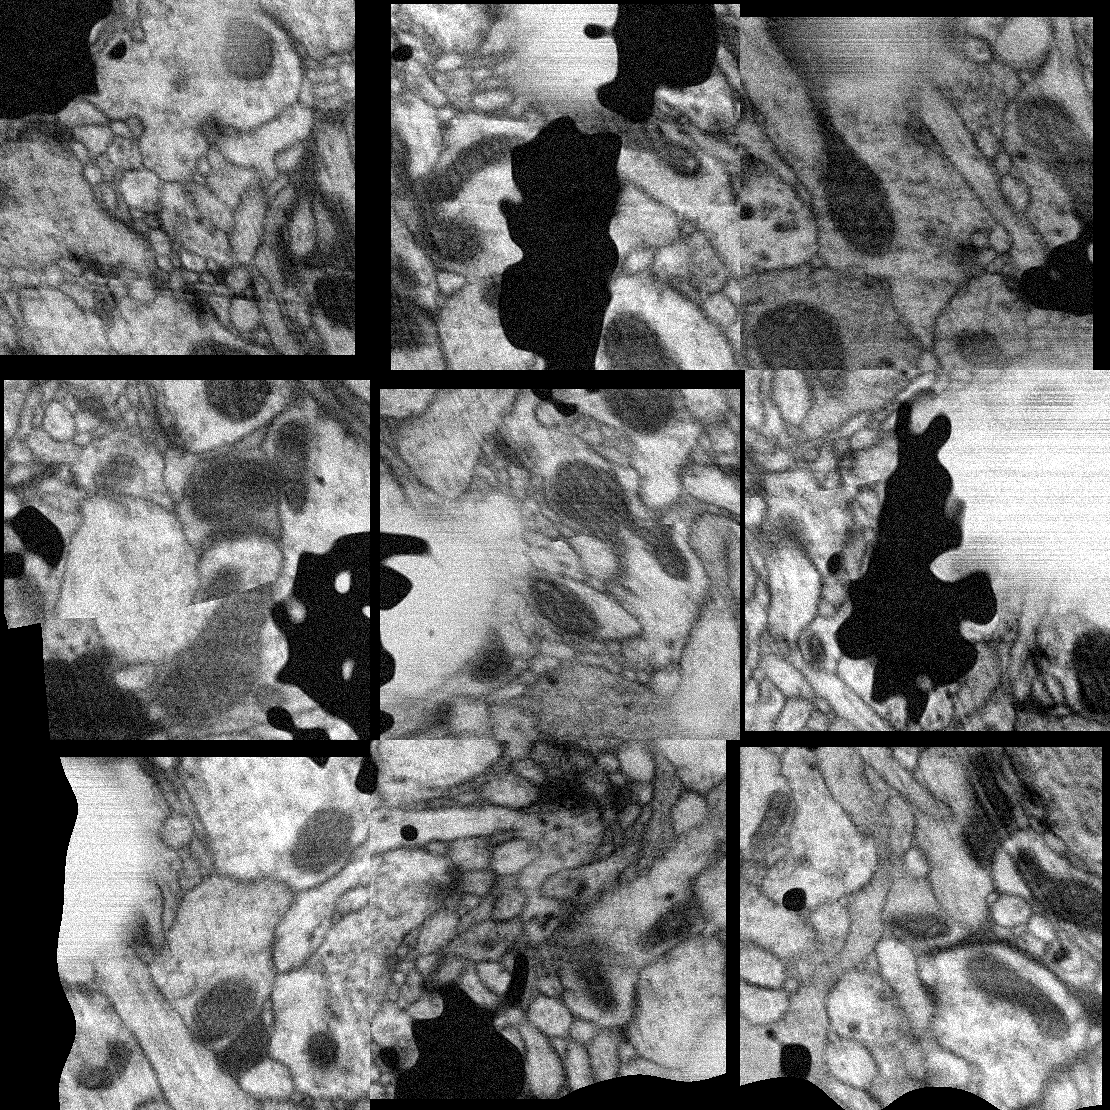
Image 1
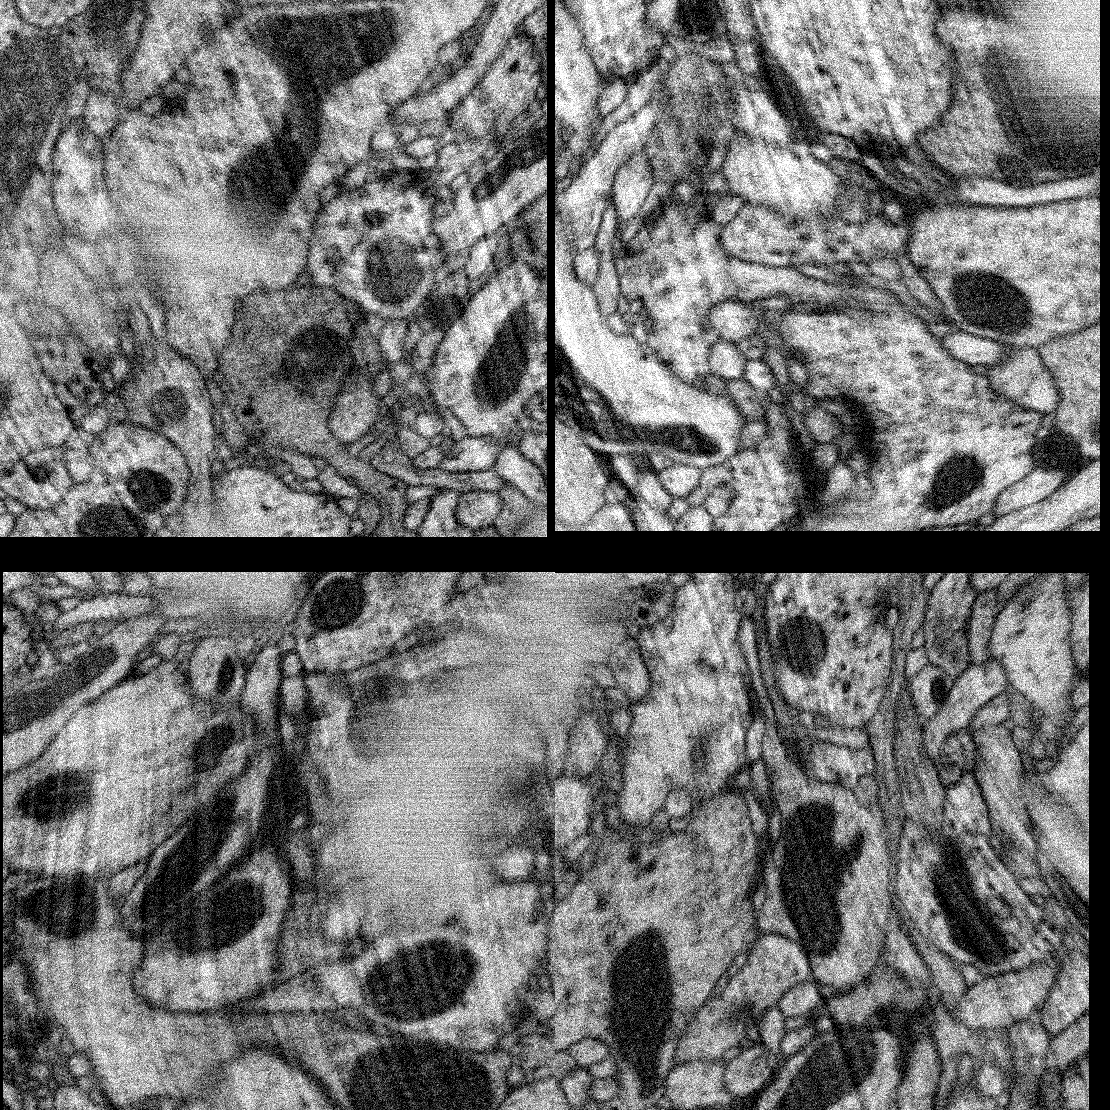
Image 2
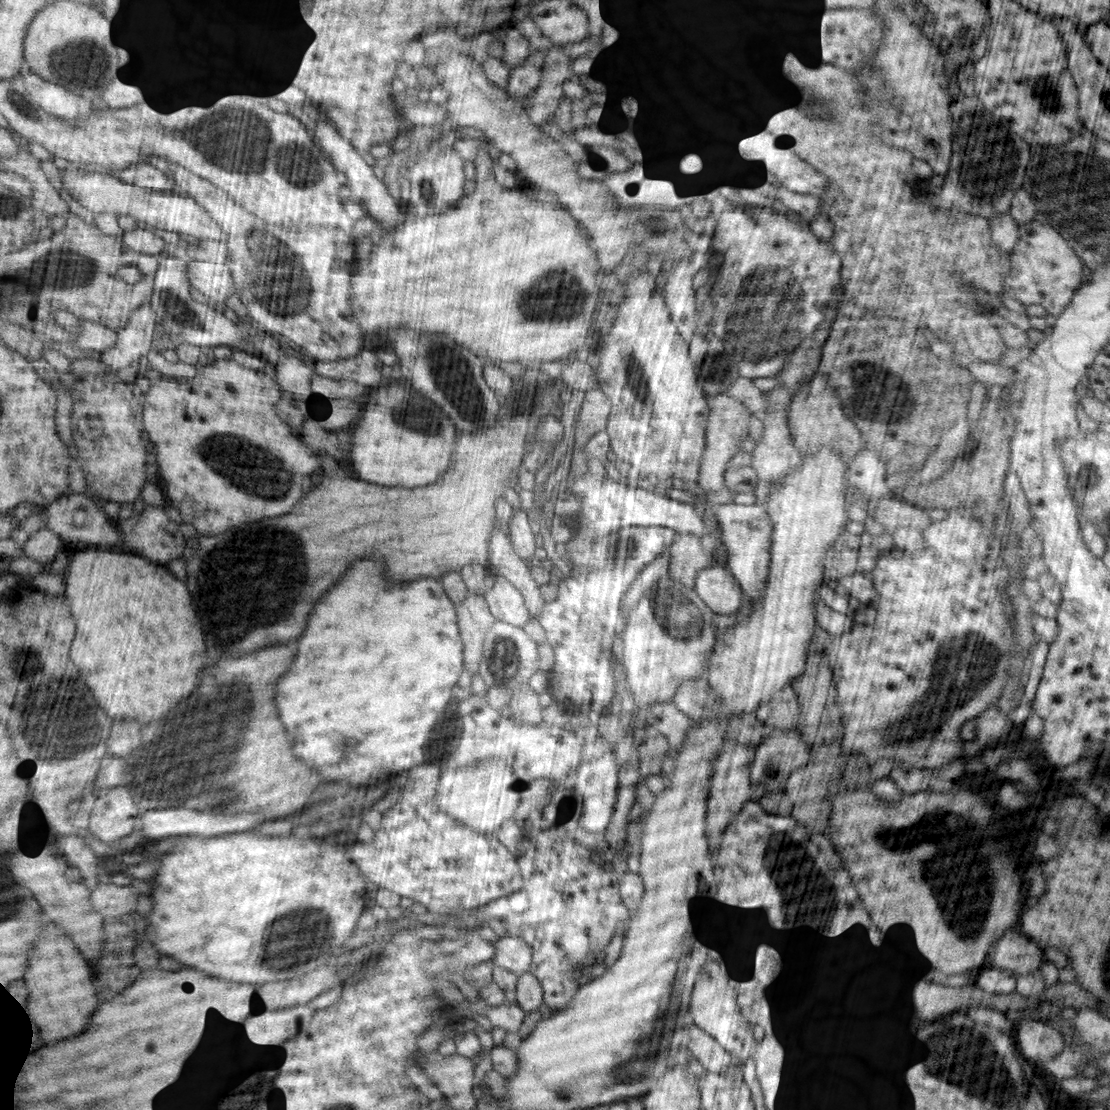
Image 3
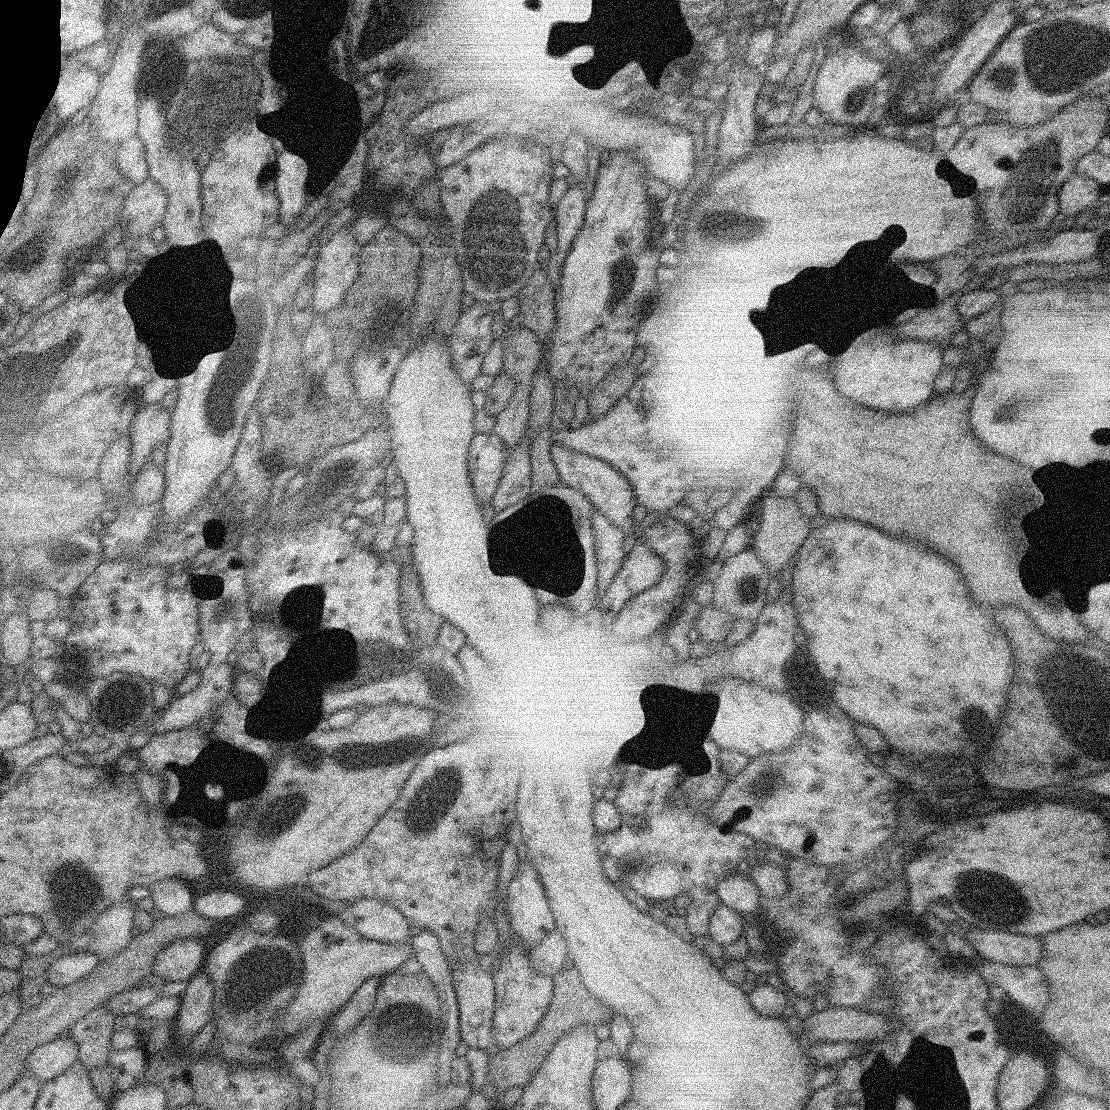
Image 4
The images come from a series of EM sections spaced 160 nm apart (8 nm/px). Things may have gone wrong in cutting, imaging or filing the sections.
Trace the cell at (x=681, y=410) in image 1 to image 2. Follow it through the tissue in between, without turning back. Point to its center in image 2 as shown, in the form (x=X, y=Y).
(x=493, y=359)

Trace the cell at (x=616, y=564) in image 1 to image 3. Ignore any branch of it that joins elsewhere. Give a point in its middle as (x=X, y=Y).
(x=502, y=556)

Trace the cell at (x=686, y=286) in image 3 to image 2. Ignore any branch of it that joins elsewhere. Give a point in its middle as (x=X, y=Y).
(x=480, y=256)

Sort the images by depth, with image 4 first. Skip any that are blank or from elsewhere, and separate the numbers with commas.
4, 3, 2, 1

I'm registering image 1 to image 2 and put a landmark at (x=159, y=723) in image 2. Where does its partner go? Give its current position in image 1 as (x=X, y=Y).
(x=467, y=162)

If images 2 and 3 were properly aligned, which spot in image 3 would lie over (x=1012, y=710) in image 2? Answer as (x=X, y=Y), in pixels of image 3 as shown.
(x=679, y=741)

